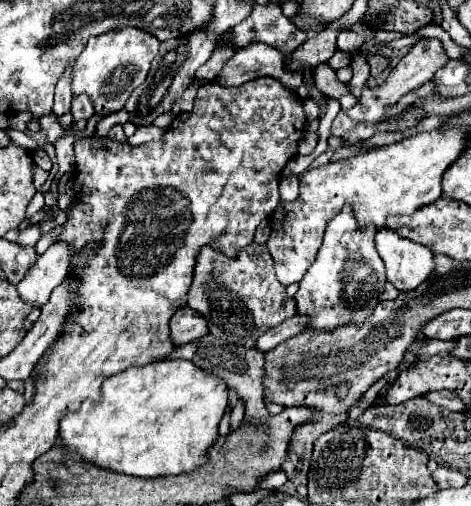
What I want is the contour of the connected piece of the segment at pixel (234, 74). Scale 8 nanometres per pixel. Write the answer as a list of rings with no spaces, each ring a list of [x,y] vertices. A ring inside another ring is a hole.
[[[250,45],[248,49],[238,49],[216,75],[216,83],[222,87],[238,87],[256,77],[272,75],[291,90],[296,90],[302,84],[299,72],[289,72],[282,69],[280,53],[270,45]]]

